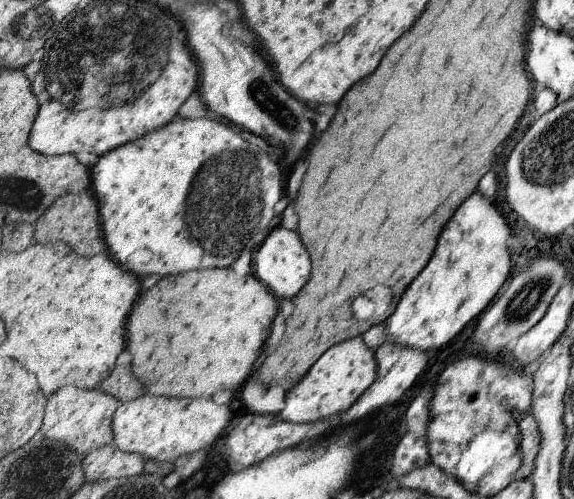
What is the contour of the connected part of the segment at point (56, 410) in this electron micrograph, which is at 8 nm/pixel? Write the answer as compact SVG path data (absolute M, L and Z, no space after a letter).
M61 387L50 398L43 430L49 440L61 441L83 456L88 452L113 443L112 418L119 406L113 395L95 389Z

